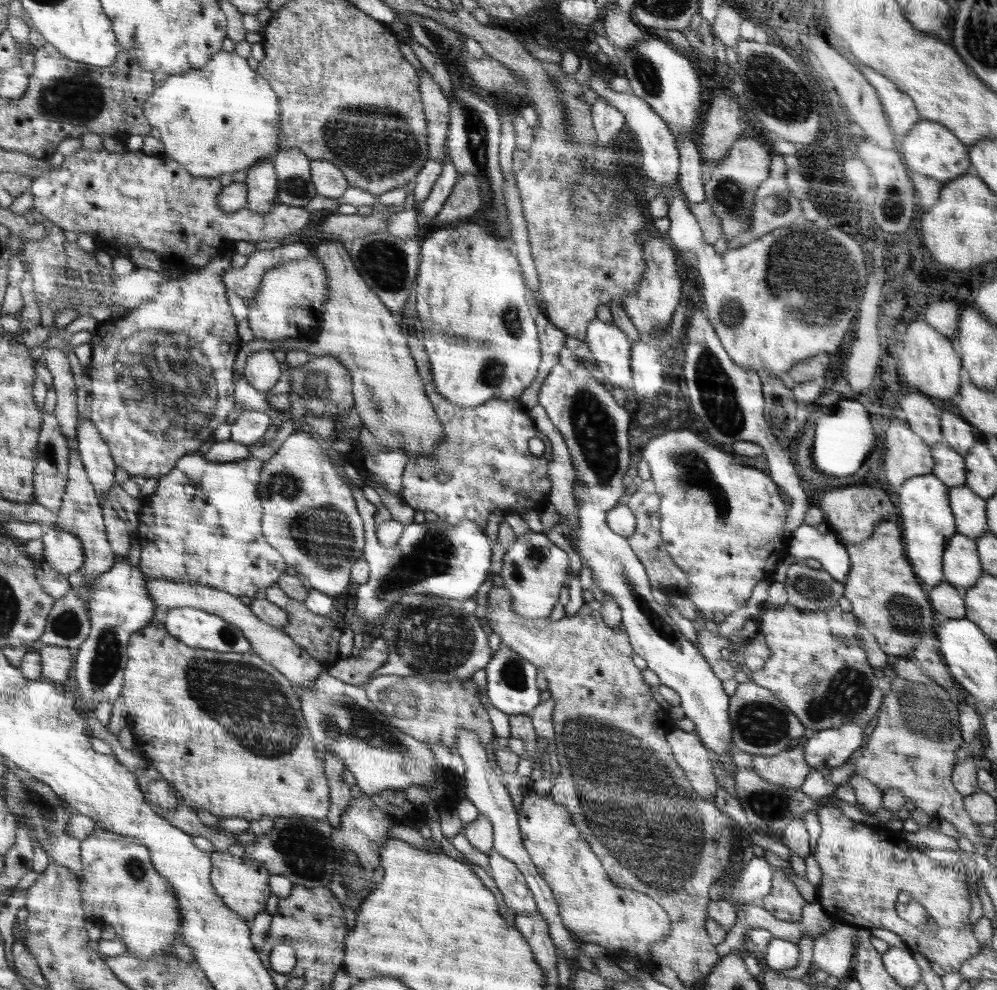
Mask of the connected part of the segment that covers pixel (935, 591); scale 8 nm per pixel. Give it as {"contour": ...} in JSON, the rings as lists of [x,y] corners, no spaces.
{"contour":[[[945,581],[933,586],[932,591],[928,593],[931,607],[934,611],[943,614],[944,618],[965,617],[964,597],[964,590],[962,591]]]}

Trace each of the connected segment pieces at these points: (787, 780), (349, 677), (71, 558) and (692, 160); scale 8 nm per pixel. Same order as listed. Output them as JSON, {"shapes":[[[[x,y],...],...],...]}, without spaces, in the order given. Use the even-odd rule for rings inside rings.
{"shapes":[[[[802,740],[794,743],[788,750],[772,756],[754,754],[754,767],[750,768],[754,769],[758,776],[772,784],[799,789],[811,771],[804,758],[803,748],[804,742]]],[[[378,636],[370,645],[364,646],[356,657],[340,658],[326,671],[347,684],[364,686],[374,671],[386,664],[388,657],[386,641]]],[[[50,527],[42,536],[44,551],[42,561],[49,564],[58,574],[69,578],[85,564],[85,546],[72,533]]],[[[678,135],[675,145],[679,150],[678,184],[690,202],[704,202],[705,188],[701,174],[701,158],[690,137]]]]}

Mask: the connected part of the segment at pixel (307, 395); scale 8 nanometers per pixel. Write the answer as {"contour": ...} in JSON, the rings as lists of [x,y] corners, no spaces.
{"contour":[[[332,355],[312,357],[304,365],[288,367],[288,370],[292,377],[290,394],[295,394],[302,399],[307,408],[307,413],[312,412],[319,418],[330,415],[337,422],[338,415],[347,414],[354,407],[350,373],[344,364]]]}

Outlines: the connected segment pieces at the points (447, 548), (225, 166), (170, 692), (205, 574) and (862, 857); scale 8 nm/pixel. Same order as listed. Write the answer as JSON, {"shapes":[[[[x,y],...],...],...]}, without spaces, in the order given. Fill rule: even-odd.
{"shapes":[[[[296,422],[295,428],[308,432],[320,444],[328,462],[352,489],[356,509],[362,518],[365,530],[363,559],[369,566],[369,579],[358,586],[355,593],[357,596],[355,612],[361,616],[362,630],[364,630],[362,634],[378,634],[380,620],[405,594],[431,594],[459,601],[475,597],[475,593],[486,580],[490,570],[492,546],[484,530],[469,520],[463,520],[454,526],[442,518],[430,522],[425,520],[424,523],[414,522],[406,525],[401,538],[392,548],[380,546],[376,540],[377,525],[374,523],[374,515],[378,509],[366,499],[362,489],[357,486],[354,488],[348,483],[346,473],[342,473],[334,465],[327,453],[328,445],[314,428],[306,422]]],[[[218,52],[205,67],[182,76],[170,76],[149,96],[144,106],[149,123],[160,132],[164,154],[178,161],[189,173],[197,177],[218,177],[238,170],[248,172],[250,167],[264,159],[273,159],[279,151],[280,97],[272,85],[252,70],[246,58],[233,52]]],[[[156,613],[148,626],[141,628],[142,632],[135,632],[134,640],[130,643],[130,668],[126,669],[126,692],[122,692],[127,708],[127,724],[134,733],[138,751],[146,762],[154,765],[165,781],[172,784],[178,792],[180,799],[184,799],[195,812],[196,809],[206,809],[218,818],[240,817],[251,822],[260,817],[310,817],[312,819],[325,819],[326,812],[331,805],[328,798],[328,784],[324,778],[324,761],[318,760],[314,740],[310,738],[309,728],[306,728],[305,718],[302,718],[301,699],[298,692],[290,685],[289,678],[278,672],[269,661],[262,660],[257,653],[231,653],[214,652],[203,648],[190,647],[170,636],[165,624],[164,613]]],[[[204,451],[182,456],[169,475],[162,476],[158,479],[156,490],[144,500],[143,506],[148,506],[148,508],[150,508],[152,519],[147,519],[148,525],[144,526],[142,524],[139,532],[131,534],[134,541],[140,545],[142,551],[139,567],[145,578],[165,578],[166,580],[173,580],[174,582],[202,584],[204,586],[229,592],[237,597],[249,596],[253,598],[254,594],[256,594],[260,588],[268,588],[268,586],[272,586],[276,583],[276,580],[278,580],[278,577],[281,574],[289,571],[290,569],[285,563],[284,557],[278,552],[278,549],[274,549],[273,546],[266,541],[261,530],[263,508],[257,489],[259,488],[260,471],[262,471],[263,467],[264,463],[262,460],[255,457],[242,459],[240,461],[216,463],[206,460]]],[[[826,804],[825,806],[820,807],[820,809],[818,809],[818,818],[821,824],[821,833],[820,837],[817,839],[816,850],[814,853],[812,853],[812,856],[814,856],[816,862],[818,862],[820,866],[820,872],[822,872],[822,880],[820,880],[820,885],[817,887],[819,892],[819,899],[817,902],[821,905],[821,908],[826,912],[826,914],[828,914],[828,916],[834,920],[835,923],[868,930],[891,930],[892,932],[895,932],[896,935],[900,936],[902,941],[904,941],[911,952],[918,952],[922,954],[926,959],[928,959],[930,963],[936,963],[938,966],[941,966],[945,972],[959,972],[962,963],[978,955],[978,952],[980,951],[980,945],[978,942],[976,942],[976,938],[973,936],[973,926],[970,925],[969,919],[971,912],[971,890],[965,870],[966,863],[963,863],[962,857],[959,857],[961,860],[960,862],[954,862],[954,864],[940,864],[937,861],[932,860],[928,855],[924,854],[923,851],[915,849],[913,846],[908,845],[906,842],[896,842],[892,838],[889,839],[888,837],[885,837],[882,832],[878,833],[874,831],[873,826],[868,826],[860,821],[854,821],[846,817],[842,811],[833,804]],[[900,892],[908,892],[912,899],[915,899],[919,904],[924,906],[924,910],[926,910],[928,918],[934,922],[936,930],[928,929],[928,927],[922,927],[922,929],[912,927],[912,925],[906,923],[906,921],[898,917],[898,913],[896,913],[896,902]]]]}

